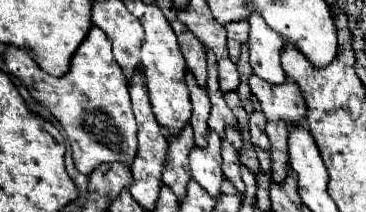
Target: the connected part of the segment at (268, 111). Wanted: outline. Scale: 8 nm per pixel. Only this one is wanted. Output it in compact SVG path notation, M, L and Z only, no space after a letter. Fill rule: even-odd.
M253 75L249 79L249 87L257 97L267 121L283 121L289 127L301 125L305 121L307 107L293 81L285 81L285 85L269 85Z

